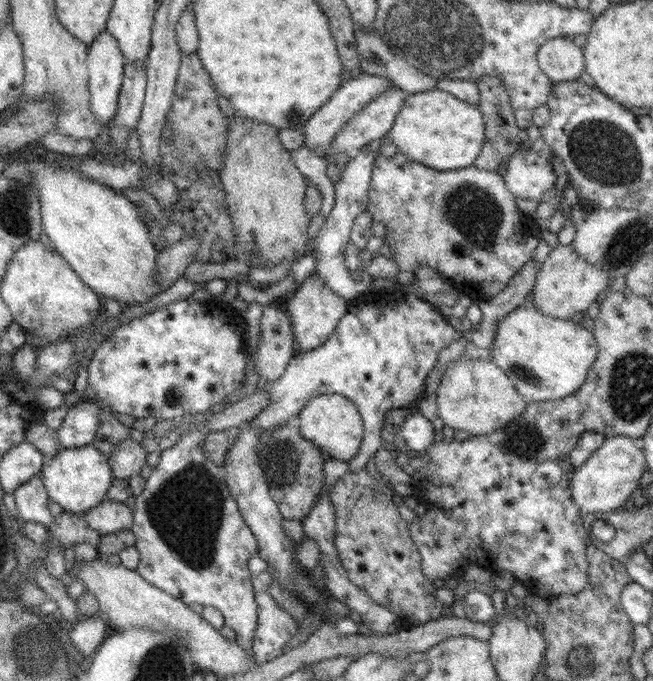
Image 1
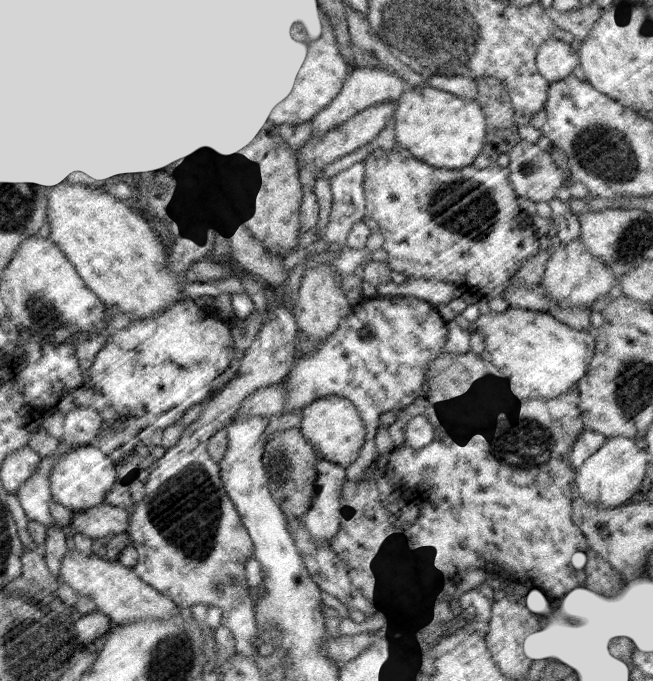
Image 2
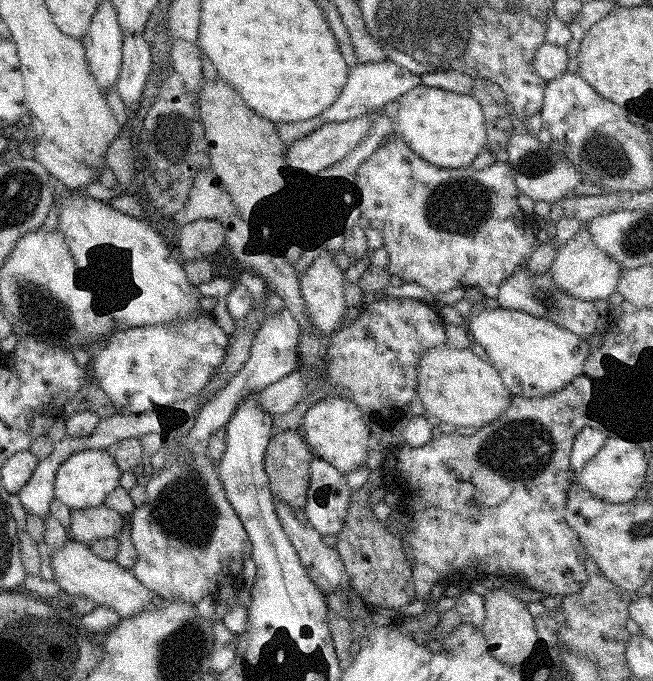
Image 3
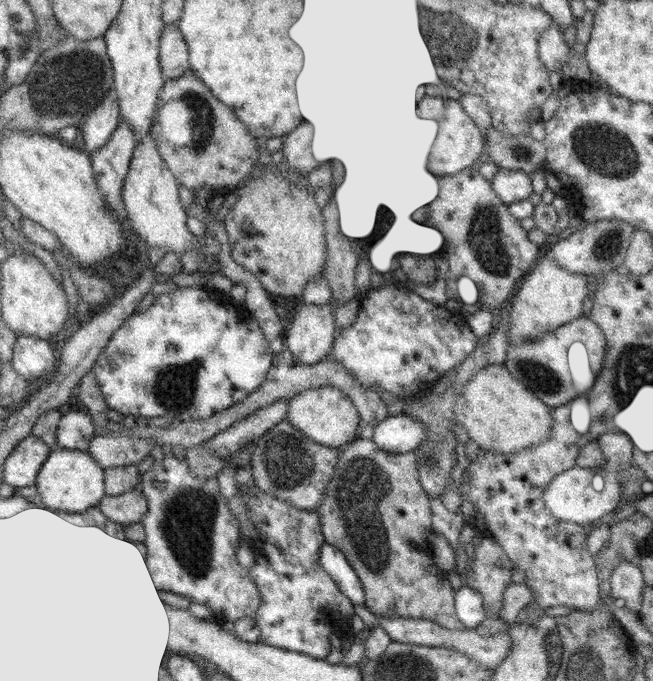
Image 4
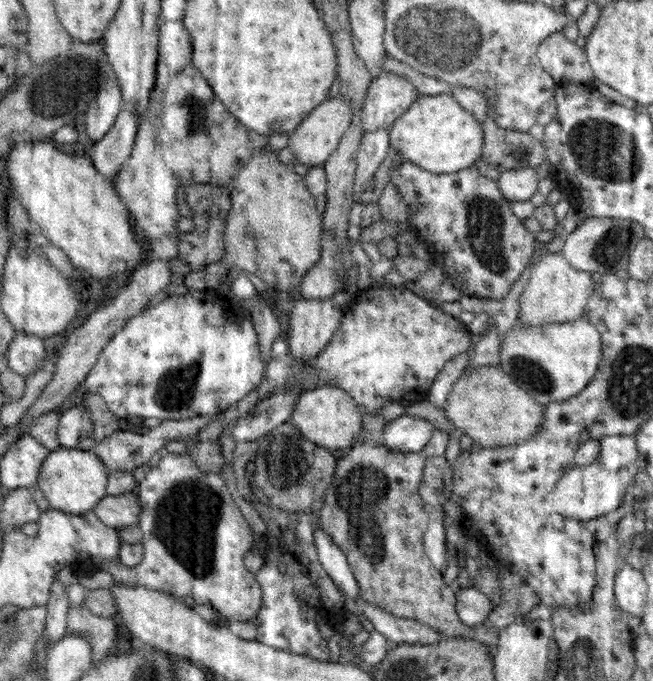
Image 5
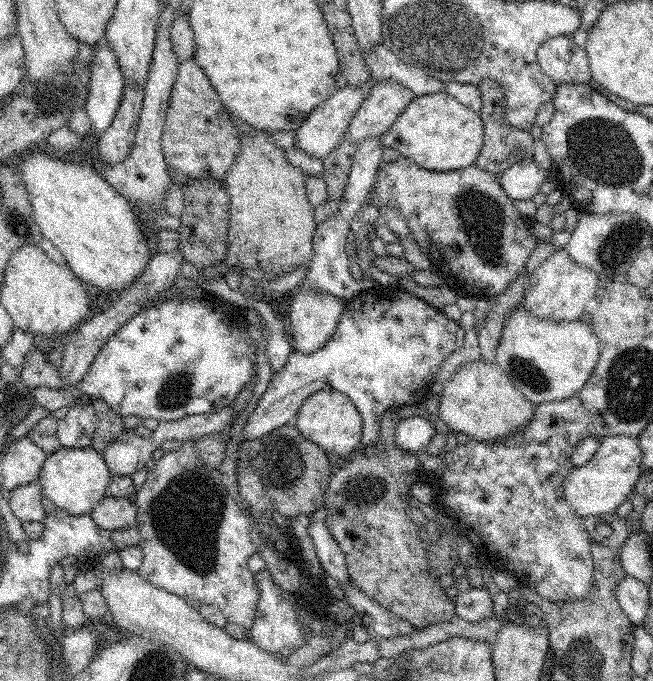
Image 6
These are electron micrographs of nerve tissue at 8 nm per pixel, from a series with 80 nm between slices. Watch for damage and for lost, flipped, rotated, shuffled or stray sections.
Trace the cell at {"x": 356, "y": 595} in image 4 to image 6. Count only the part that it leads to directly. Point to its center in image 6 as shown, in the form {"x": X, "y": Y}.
{"x": 331, "y": 558}

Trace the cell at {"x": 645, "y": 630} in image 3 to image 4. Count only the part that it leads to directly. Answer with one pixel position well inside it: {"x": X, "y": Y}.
{"x": 627, "y": 581}

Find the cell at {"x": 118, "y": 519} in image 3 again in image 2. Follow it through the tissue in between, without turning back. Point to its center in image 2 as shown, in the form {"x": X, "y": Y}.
{"x": 106, "y": 521}

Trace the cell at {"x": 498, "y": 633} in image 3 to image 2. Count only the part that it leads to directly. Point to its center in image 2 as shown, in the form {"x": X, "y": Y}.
{"x": 513, "y": 638}

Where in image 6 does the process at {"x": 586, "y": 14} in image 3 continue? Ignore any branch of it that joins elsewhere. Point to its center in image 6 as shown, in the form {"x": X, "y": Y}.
{"x": 432, "y": 19}

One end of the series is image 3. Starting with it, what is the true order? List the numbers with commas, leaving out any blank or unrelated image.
3, 2, 1, 6, 5, 4

